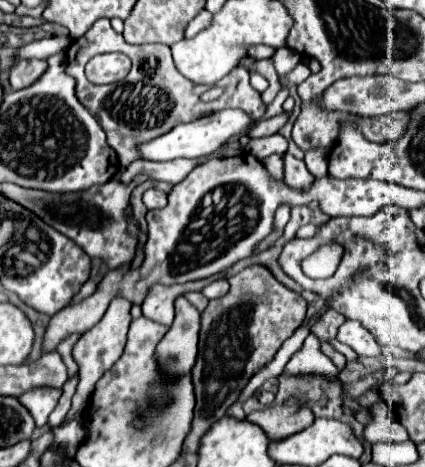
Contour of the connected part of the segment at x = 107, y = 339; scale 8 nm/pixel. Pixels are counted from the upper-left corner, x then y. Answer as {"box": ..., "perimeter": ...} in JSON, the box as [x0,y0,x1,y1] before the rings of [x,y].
{"box":[66,297,132,422],"perimeter":[[[122,297],[114,298],[106,310],[104,318],[96,324],[96,330],[88,330],[79,338],[76,348],[74,348],[74,360],[80,366],[80,384],[78,384],[78,390],[76,390],[74,398],[72,398],[72,410],[70,410],[68,418],[66,418],[66,422],[74,416],[76,410],[80,410],[80,406],[84,404],[84,400],[88,398],[88,394],[92,392],[92,388],[96,386],[100,376],[104,376],[104,372],[108,372],[116,364],[120,354],[124,352],[128,326],[130,326],[132,321],[130,314],[131,306],[132,304]]]}

